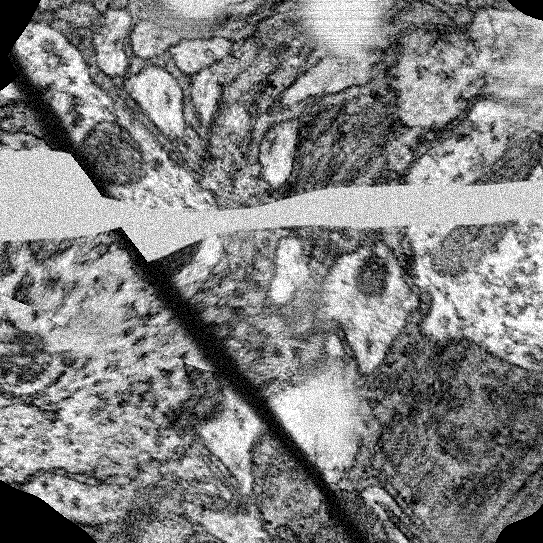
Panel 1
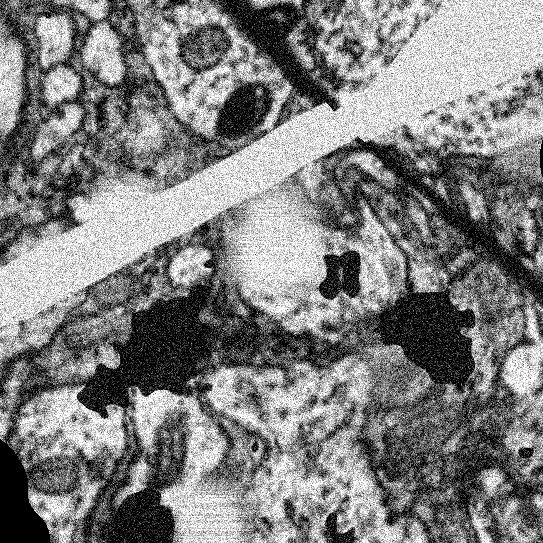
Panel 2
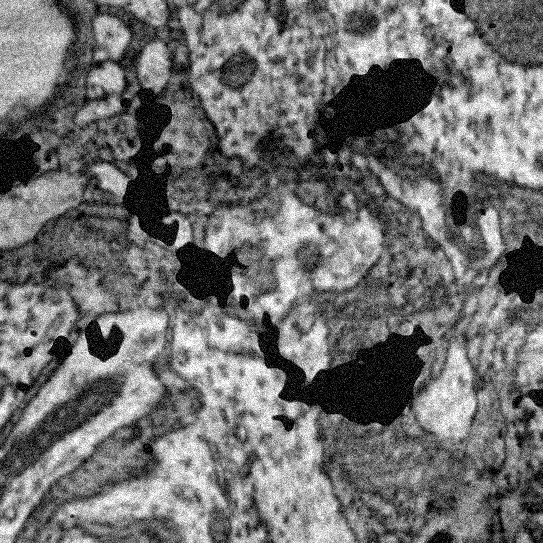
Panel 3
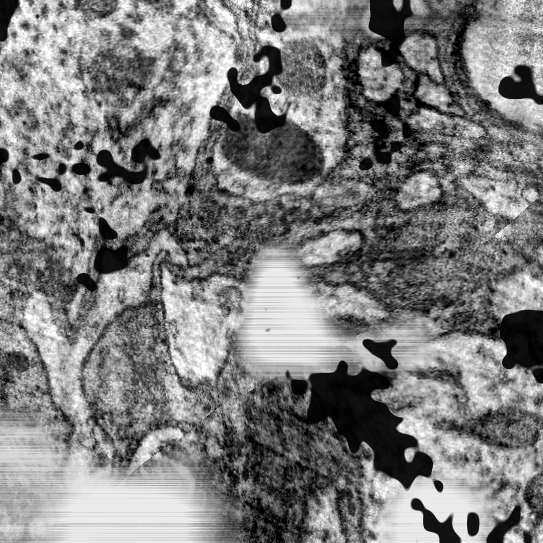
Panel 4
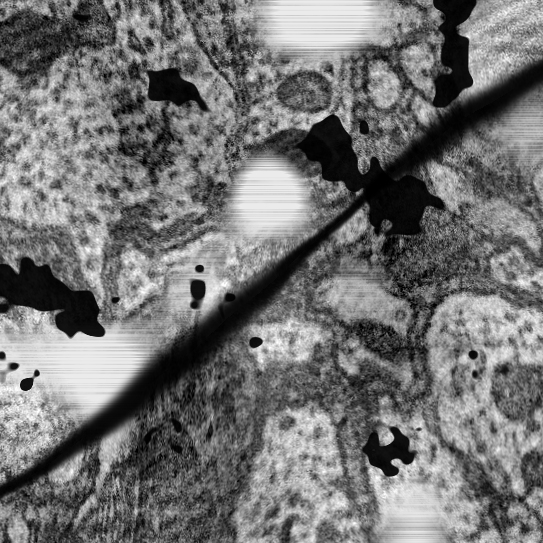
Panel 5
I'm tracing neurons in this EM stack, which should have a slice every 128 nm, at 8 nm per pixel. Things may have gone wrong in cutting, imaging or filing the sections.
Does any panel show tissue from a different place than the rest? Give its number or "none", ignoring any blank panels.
none

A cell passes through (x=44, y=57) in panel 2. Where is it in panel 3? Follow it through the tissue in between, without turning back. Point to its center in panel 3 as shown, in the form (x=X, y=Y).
(x=113, y=35)

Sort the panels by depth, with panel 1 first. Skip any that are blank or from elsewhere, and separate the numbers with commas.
1, 4, 5, 2, 3

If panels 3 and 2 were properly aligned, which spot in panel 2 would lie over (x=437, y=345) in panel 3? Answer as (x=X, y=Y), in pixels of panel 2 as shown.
(x=496, y=299)

